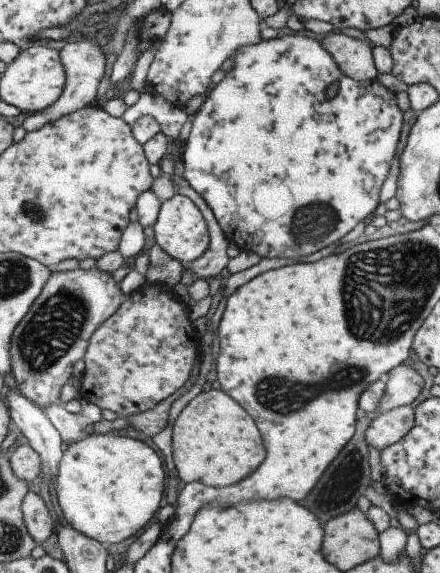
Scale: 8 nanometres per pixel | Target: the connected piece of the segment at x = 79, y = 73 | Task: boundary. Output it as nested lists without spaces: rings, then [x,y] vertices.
[[[82,34],[77,36],[76,41],[67,42],[61,50],[58,51],[59,62],[63,66],[63,72],[65,72],[65,84],[61,91],[61,96],[51,104],[47,106],[45,110],[39,110],[39,112],[33,112],[29,114],[27,118],[21,122],[21,128],[25,132],[31,132],[33,130],[39,130],[41,126],[45,126],[47,122],[53,122],[53,120],[59,120],[61,116],[67,116],[75,110],[79,110],[89,104],[95,103],[95,90],[97,84],[103,76],[103,70],[105,65],[105,56],[101,51],[102,41],[97,40],[94,34]]]

